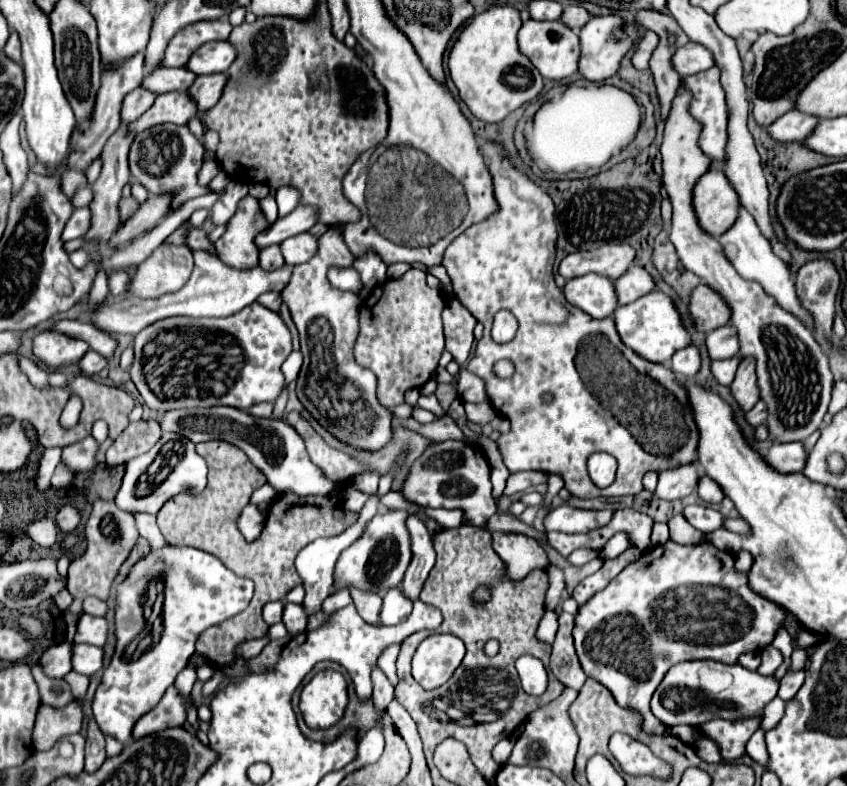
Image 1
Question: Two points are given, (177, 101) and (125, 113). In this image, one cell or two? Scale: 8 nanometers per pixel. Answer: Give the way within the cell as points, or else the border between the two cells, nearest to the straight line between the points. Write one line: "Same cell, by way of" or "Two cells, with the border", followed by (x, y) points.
Two cells, with the border (127, 125), (140, 118), (144, 112), (147, 112), (148, 108), (156, 101), (157, 95)

